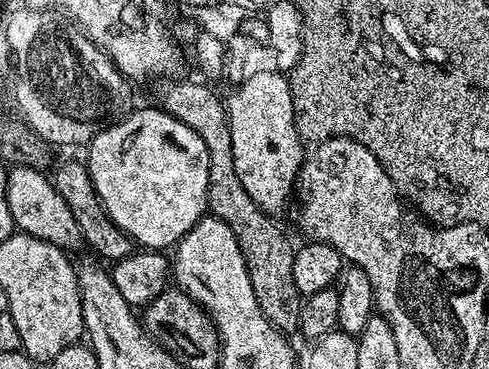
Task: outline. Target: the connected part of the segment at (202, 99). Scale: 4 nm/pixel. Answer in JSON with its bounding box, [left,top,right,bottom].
[155,79,303,333]

